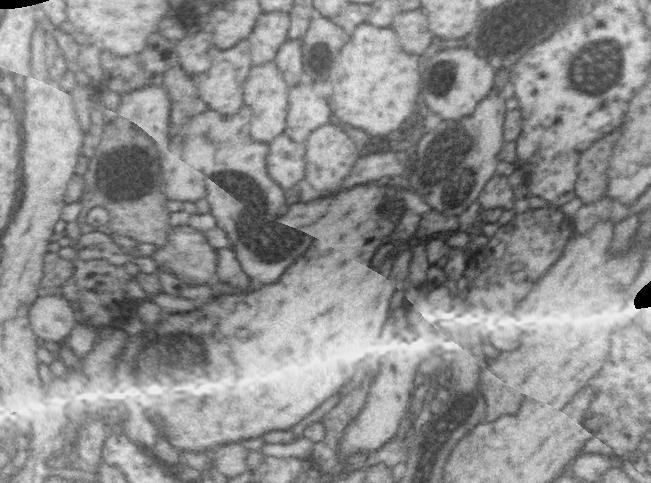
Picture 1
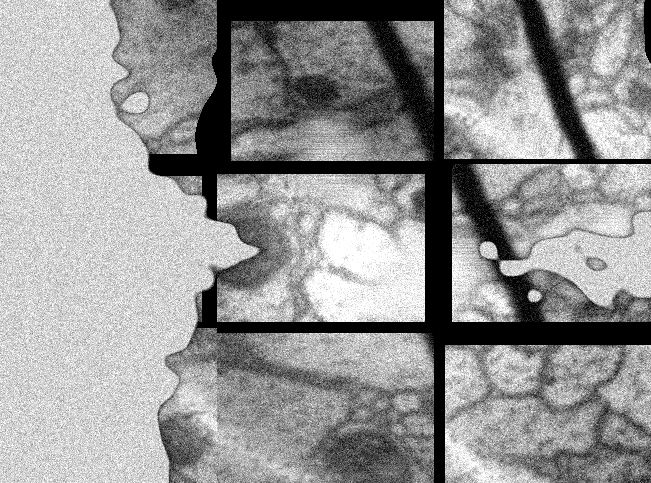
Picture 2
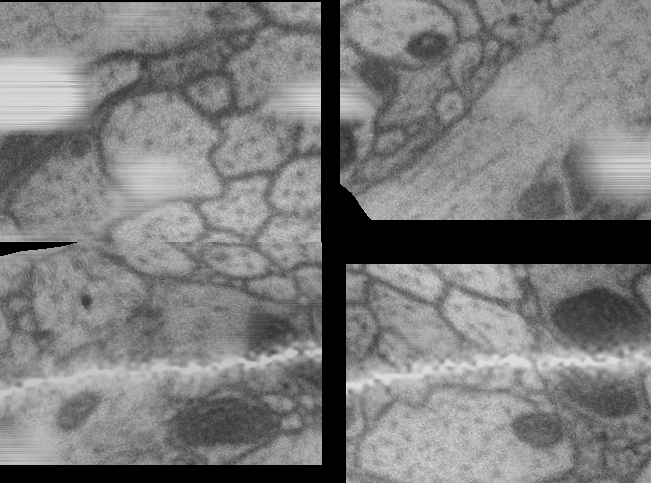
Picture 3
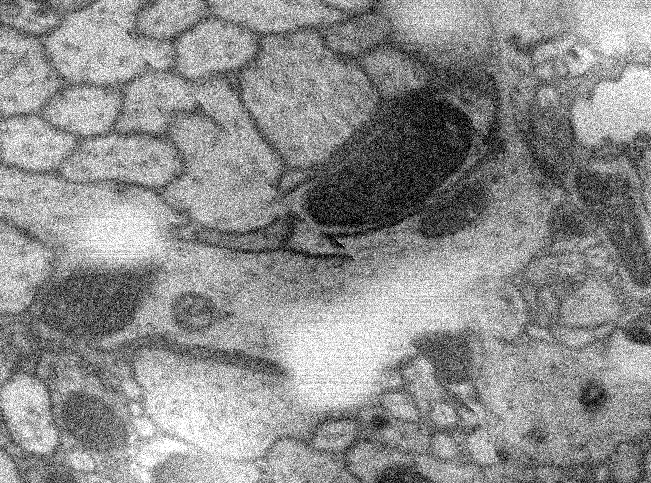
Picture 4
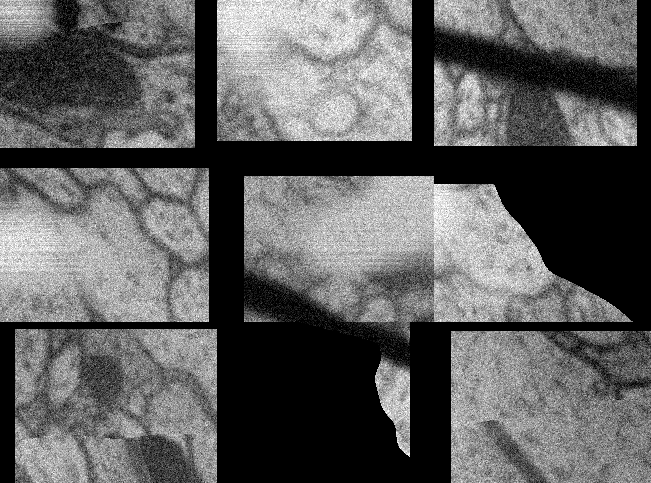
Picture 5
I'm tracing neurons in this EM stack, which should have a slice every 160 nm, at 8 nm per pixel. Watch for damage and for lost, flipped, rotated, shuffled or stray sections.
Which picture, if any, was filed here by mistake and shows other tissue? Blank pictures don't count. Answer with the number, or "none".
1

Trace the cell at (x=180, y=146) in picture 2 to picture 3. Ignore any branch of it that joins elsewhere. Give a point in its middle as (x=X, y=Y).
(x=415, y=92)

